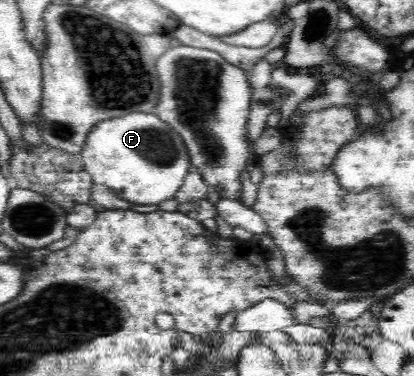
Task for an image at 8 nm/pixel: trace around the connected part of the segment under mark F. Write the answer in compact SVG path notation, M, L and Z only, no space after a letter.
M130 112L104 120L91 128L80 153L94 184L112 188L133 205L159 205L174 199L192 165L179 134L155 112Z

